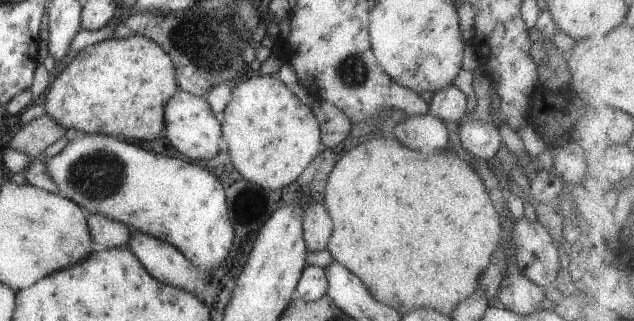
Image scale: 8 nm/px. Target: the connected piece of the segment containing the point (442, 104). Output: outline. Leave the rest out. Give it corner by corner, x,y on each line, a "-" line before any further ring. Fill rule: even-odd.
453,83
437,91
429,104
429,114
442,121
461,123
466,116
466,96

